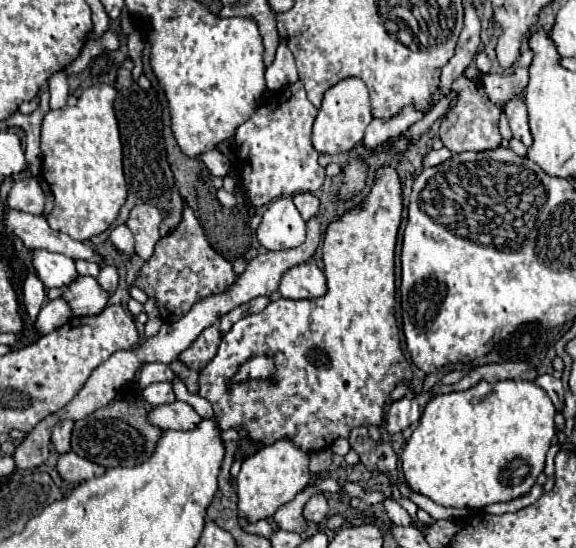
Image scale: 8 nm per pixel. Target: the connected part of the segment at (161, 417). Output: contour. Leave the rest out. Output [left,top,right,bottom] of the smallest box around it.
[148,400,202,430]

